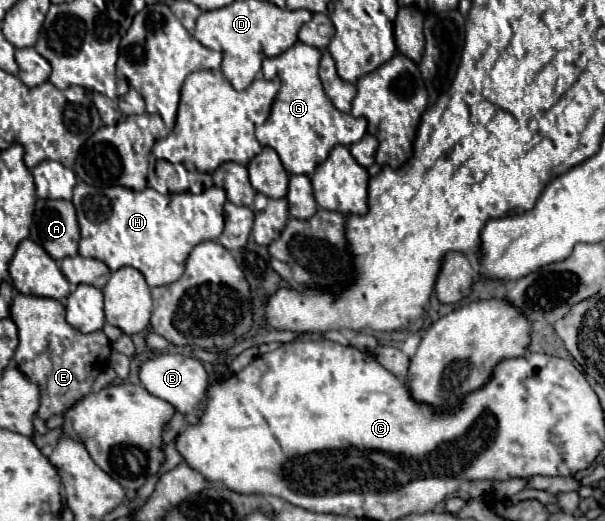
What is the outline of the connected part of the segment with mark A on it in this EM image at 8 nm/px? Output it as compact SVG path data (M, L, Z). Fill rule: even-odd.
M39 198L29 238L43 246L45 252L55 260L77 256L79 224L75 206L69 200Z

